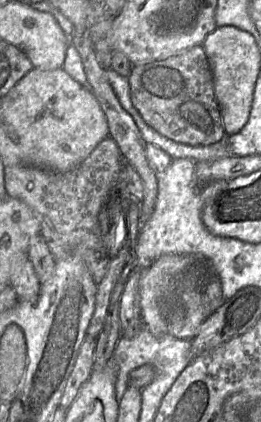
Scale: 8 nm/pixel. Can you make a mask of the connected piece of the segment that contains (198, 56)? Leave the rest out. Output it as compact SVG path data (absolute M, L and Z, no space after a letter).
M202 45L192 46L163 60L132 66L127 77L135 109L161 135L192 146L210 145L226 136L212 71Z

